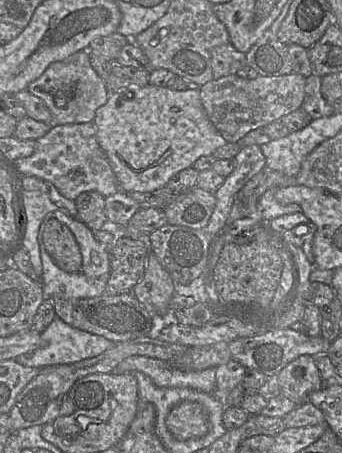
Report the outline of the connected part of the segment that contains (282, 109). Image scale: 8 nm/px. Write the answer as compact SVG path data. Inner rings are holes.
M291 73L244 79L237 74L213 79L200 87L200 98L206 115L229 143L237 143L248 132L262 128L299 109L305 96L306 77Z

